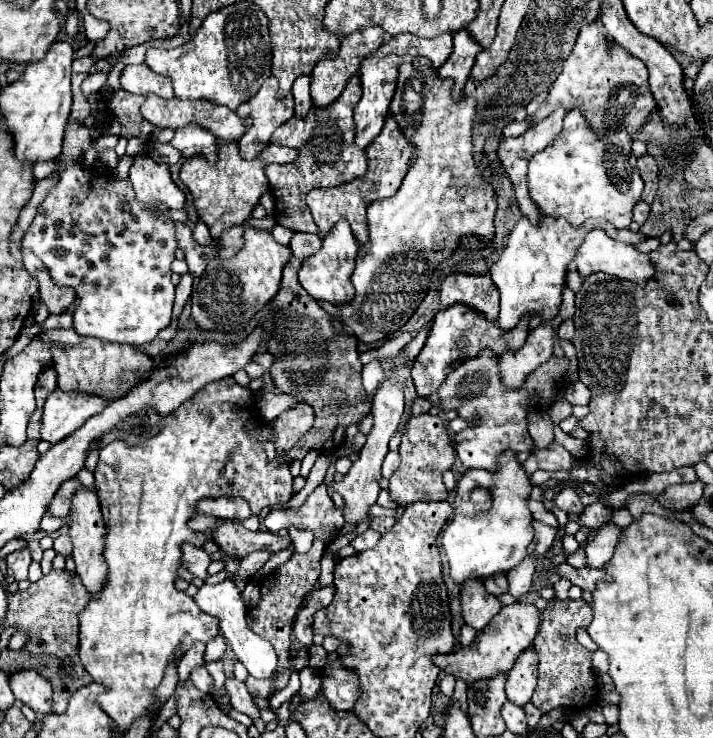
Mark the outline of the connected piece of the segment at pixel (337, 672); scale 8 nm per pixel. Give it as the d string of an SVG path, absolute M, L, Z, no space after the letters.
M328 664L322 670L322 694L330 702L334 710L352 710L358 702L358 676L350 672L350 668L342 668L340 664Z

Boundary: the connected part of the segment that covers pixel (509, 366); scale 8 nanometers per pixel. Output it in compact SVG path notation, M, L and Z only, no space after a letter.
M544 320L540 326L530 330L526 344L518 352L502 352L500 374L506 388L520 388L530 372L546 362L554 352L554 320Z

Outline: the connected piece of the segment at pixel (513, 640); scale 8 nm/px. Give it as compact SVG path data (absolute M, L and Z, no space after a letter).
M514 602L510 606L504 606L498 616L476 634L474 642L470 646L458 648L450 654L438 654L433 656L433 662L442 670L454 674L456 678L462 678L466 682L474 682L480 678L492 678L500 672L508 672L516 658L532 646L532 640L540 628L542 610L538 610L532 602Z

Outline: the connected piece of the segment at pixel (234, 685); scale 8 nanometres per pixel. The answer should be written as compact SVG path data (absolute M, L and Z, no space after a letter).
M226 678L226 690L228 690L228 696L230 696L230 704L238 710L238 712L244 712L248 714L250 718L258 718L260 716L260 710L256 708L254 700L250 698L244 682L236 680L236 678Z

